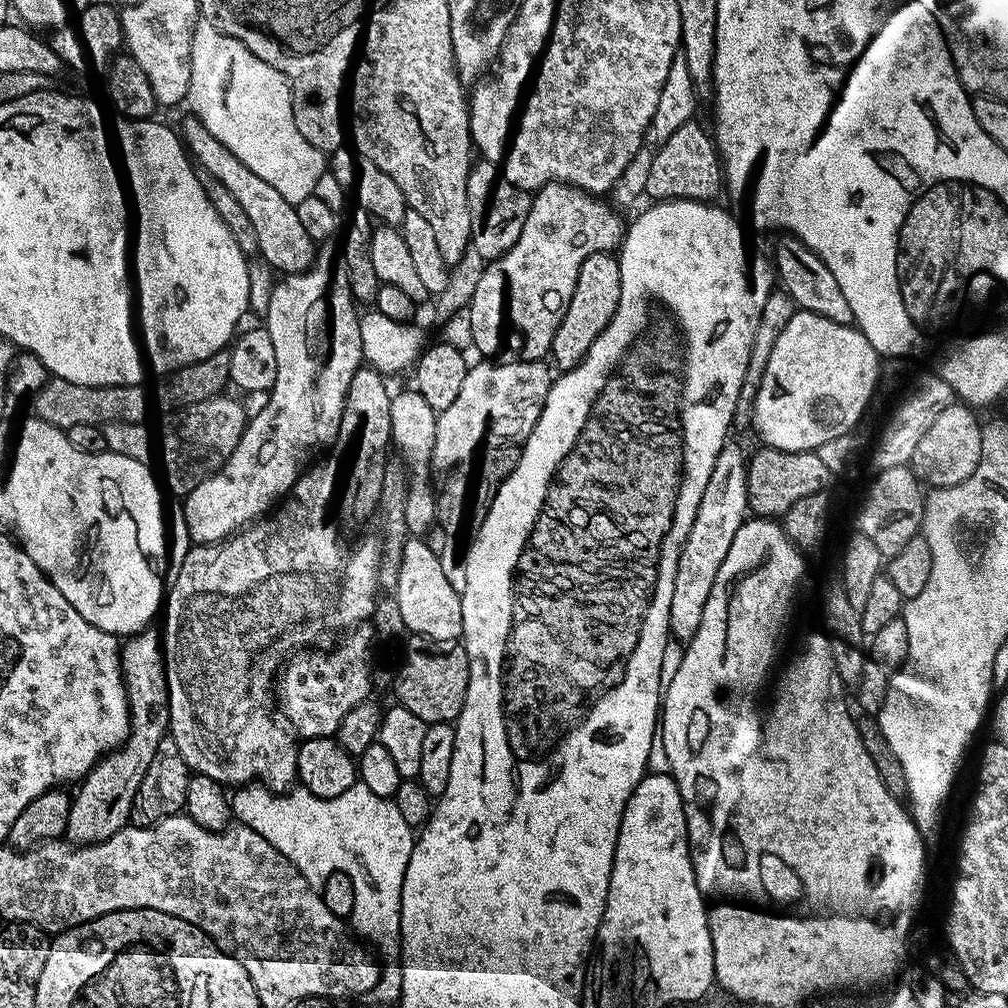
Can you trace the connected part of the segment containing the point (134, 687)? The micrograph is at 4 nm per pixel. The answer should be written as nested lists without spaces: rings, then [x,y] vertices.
[[[152,631],[137,632],[123,641],[120,663],[124,689],[128,691],[128,712],[132,715],[132,725],[122,747],[103,756],[75,789],[77,792],[72,796],[66,836],[77,846],[101,844],[103,840],[118,834],[118,830],[129,827],[142,778],[146,770],[150,770],[150,761],[158,750],[158,742],[169,735],[168,683],[164,673],[162,636],[159,631]]]

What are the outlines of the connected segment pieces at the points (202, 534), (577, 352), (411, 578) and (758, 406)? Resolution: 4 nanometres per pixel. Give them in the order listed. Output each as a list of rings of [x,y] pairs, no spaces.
[[[328,246],[317,251],[312,267],[293,276],[284,276],[270,294],[266,327],[274,342],[274,355],[278,358],[278,378],[267,393],[268,401],[257,416],[244,425],[238,446],[221,463],[213,476],[205,475],[196,488],[182,500],[186,522],[186,536],[193,545],[219,544],[235,536],[242,528],[269,515],[287,497],[296,480],[314,457],[327,444],[335,445],[340,434],[340,419],[344,409],[346,390],[350,380],[365,363],[362,354],[362,334],[357,301],[352,298],[348,284],[348,269]]]
[[[611,252],[590,254],[590,258],[586,258],[586,262],[582,262],[578,270],[574,298],[570,298],[570,306],[566,306],[566,314],[562,314],[558,330],[554,330],[550,360],[553,365],[557,364],[557,369],[577,368],[584,361],[590,346],[594,346],[594,338],[598,338],[598,334],[606,330],[608,321],[614,318],[614,310],[621,294],[622,274],[619,259]]]
[[[409,538],[402,550],[402,566],[398,570],[398,586],[394,593],[398,610],[402,610],[402,622],[409,633],[432,636],[435,640],[459,641],[464,634],[460,592],[457,585],[456,588],[452,585],[443,562],[426,541]]]
[[[803,310],[793,311],[790,322],[786,322],[782,334],[778,334],[778,342],[774,342],[774,350],[770,350],[770,358],[766,358],[766,370],[762,373],[762,382],[758,386],[756,397],[752,403],[751,427],[753,429],[756,428],[757,434],[764,439],[761,441],[767,447],[786,450],[787,452],[815,452],[823,444],[830,442],[830,438],[838,438],[839,436],[846,435],[848,432],[853,431],[865,419],[866,413],[873,403],[873,401],[871,402],[872,395],[878,392],[878,385],[882,380],[880,363],[882,363],[880,353],[874,350],[874,346],[870,346],[870,342],[862,335],[859,328],[852,324],[839,324],[830,318],[819,316],[813,312],[805,312]]]

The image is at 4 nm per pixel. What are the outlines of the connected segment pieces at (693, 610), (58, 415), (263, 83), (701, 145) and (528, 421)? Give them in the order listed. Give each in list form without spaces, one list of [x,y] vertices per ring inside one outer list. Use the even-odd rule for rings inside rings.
[[[725,443],[714,462],[714,468],[710,470],[710,480],[706,482],[702,500],[698,502],[698,514],[694,514],[694,522],[678,554],[674,595],[670,598],[668,619],[671,639],[676,642],[687,642],[696,633],[698,622],[702,620],[706,598],[710,598],[710,586],[714,586],[714,578],[718,574],[718,566],[722,566],[726,559],[726,550],[730,550],[730,542],[734,542],[734,534],[738,534],[738,530],[744,525],[748,512],[746,452],[732,443]]]
[[[55,378],[49,379],[34,396],[30,403],[35,419],[45,420],[67,430],[70,426],[103,426],[106,423],[126,422],[145,423],[148,416],[147,387],[138,384],[115,384],[114,386],[82,386],[78,382],[66,382]]]
[[[201,18],[196,24],[194,30],[194,42],[192,43],[192,69],[190,70],[190,90],[186,101],[191,115],[197,116],[254,174],[260,175],[265,182],[270,182],[286,202],[297,204],[302,202],[302,198],[313,195],[320,184],[320,179],[326,176],[326,156],[325,153],[319,152],[302,134],[298,134],[298,126],[294,126],[294,110],[292,109],[292,85],[288,79],[274,66],[262,62],[238,38],[230,38],[230,34],[222,34],[210,23],[209,20]]]
[[[695,119],[686,122],[658,151],[652,153],[650,174],[646,178],[644,196],[649,201],[703,200],[715,201],[722,192],[722,161],[713,137]]]
[[[513,358],[509,364],[480,363],[484,364],[473,363],[469,367],[462,390],[458,390],[458,398],[437,415],[433,469],[452,470],[471,461],[487,436],[493,436],[496,442],[527,440],[542,414],[544,399],[554,379],[553,373],[548,373],[547,363],[519,358]]]

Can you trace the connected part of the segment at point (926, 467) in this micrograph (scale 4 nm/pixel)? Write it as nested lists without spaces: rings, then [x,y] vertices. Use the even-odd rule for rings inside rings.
[[[954,402],[938,418],[934,418],[934,426],[918,438],[918,446],[914,446],[914,454],[910,467],[918,479],[929,489],[953,488],[974,474],[982,458],[982,434],[984,428],[976,421],[977,413],[963,402]]]

